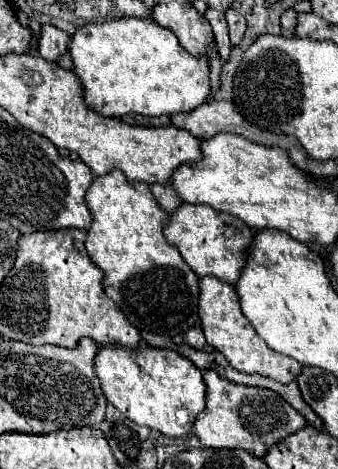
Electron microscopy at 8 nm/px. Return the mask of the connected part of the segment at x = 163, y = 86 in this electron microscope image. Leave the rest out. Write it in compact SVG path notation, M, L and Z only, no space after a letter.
M123 17L85 25L71 37L69 53L85 89L85 103L101 115L189 113L209 97L207 57L187 53L175 33L149 19Z

